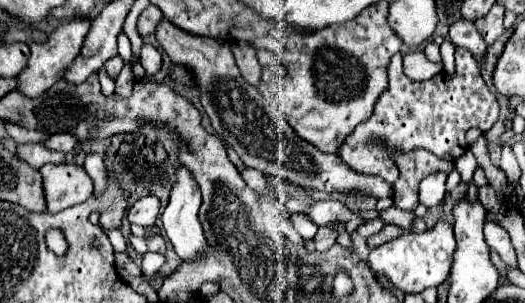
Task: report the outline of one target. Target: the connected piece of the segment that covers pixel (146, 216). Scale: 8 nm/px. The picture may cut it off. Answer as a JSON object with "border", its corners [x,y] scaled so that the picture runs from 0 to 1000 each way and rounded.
{"border":[[[276,647],[265,653],[242,706],[242,726],[250,739],[265,739],[265,746],[291,746],[303,706],[303,653],[299,647]]]}

